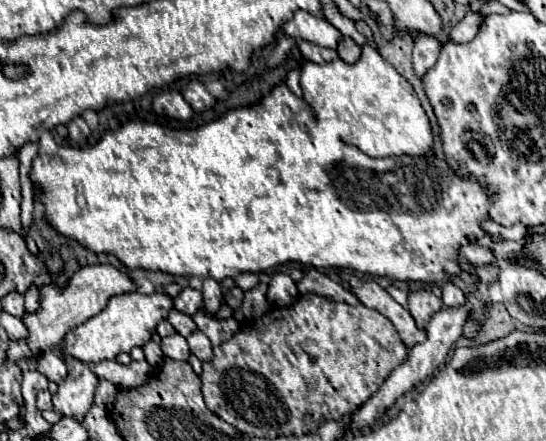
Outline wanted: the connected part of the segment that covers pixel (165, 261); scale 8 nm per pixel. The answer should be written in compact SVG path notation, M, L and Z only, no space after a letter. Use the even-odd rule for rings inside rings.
M286 85L274 87L262 103L248 107L248 109L232 109L216 121L210 121L198 129L168 129L156 123L146 121L130 121L122 125L116 133L104 133L102 141L94 147L76 149L60 145L56 157L52 155L38 155L32 163L30 171L32 183L40 183L44 191L44 207L46 219L56 227L58 233L70 237L82 245L86 245L94 253L114 253L128 269L160 269L172 275L186 275L186 277L214 277L216 281L224 281L228 277L236 277L238 273L258 273L268 271L282 263L302 263L314 265L316 269L324 267L346 267L356 269L368 275L390 277L394 281L422 281L422 283L438 283L448 281L450 273L446 271L446 261L454 261L456 265L466 265L466 259L460 255L460 247L476 245L484 249L492 249L494 241L482 229L482 223L490 219L490 205L492 195L488 187L478 181L476 177L458 177L458 173L446 163L444 157L416 157L416 155L402 155L402 157L384 157L374 159L362 153L358 147L346 145L340 137L326 135L314 117L312 107L296 97Z

